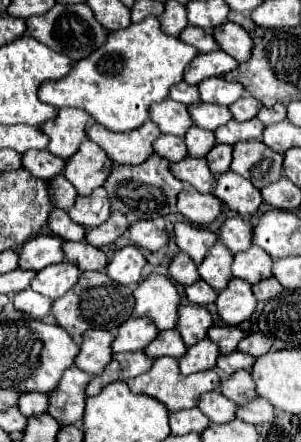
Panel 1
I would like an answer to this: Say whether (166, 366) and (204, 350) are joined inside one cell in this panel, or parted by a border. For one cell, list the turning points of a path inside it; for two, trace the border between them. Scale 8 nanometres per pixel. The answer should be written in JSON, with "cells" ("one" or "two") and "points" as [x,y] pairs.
{"cells":"two","points":[[178,360],[178,366],[180,367],[180,370],[182,371],[182,374],[184,376],[192,375],[193,373],[200,373],[203,371],[216,369]]}

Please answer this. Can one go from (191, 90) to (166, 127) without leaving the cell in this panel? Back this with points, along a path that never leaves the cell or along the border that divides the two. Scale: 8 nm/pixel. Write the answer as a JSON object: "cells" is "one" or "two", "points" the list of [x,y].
{"cells":"two","points":[[168,98],[173,99],[173,101],[178,101],[179,103],[184,103],[188,106]]}

